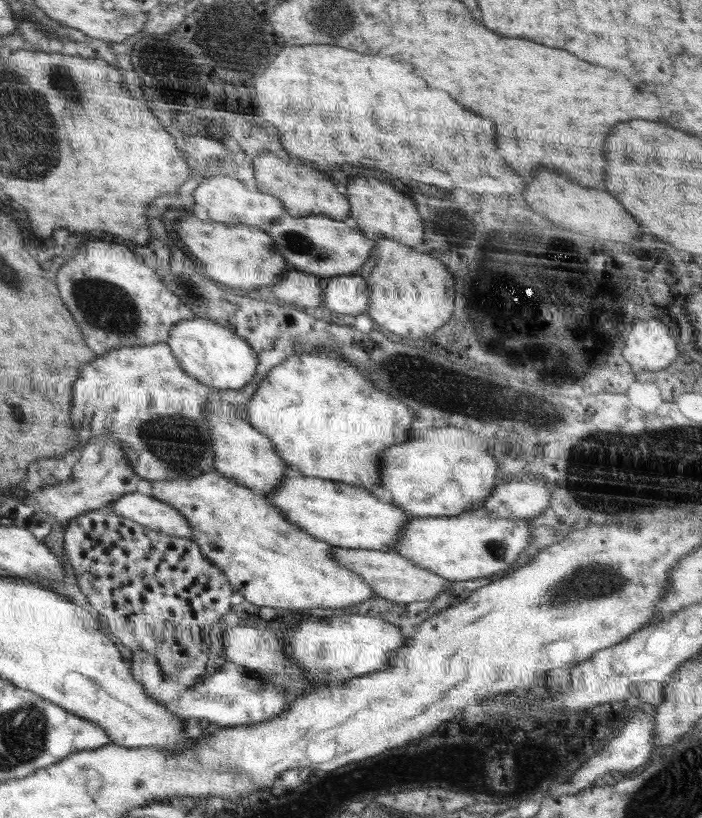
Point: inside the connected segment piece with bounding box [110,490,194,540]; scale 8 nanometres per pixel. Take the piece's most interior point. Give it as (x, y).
(148, 511)

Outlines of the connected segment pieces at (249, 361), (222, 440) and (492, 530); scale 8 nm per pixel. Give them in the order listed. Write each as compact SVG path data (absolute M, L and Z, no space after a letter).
M185 320L171 326L170 336L167 338L168 346L174 352L179 366L214 390L238 390L248 384L257 369L258 357L252 347L232 330L222 328L216 322L208 320Z
M224 397L209 400L206 416L211 431L211 443L215 454L214 470L241 483L248 488L268 494L279 487L281 480L292 473L292 469L276 454L272 441L252 425L236 416L236 408Z
M473 512L462 513L451 517L414 517L401 530L401 537L393 548L400 556L407 558L420 568L425 568L434 574L440 574L448 580L470 580L505 574L510 571L510 565L533 544L531 524L528 518L492 518L491 516L476 516Z

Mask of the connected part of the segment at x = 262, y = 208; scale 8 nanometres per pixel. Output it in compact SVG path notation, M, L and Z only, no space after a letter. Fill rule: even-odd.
M212 176L204 180L194 190L194 200L206 208L210 220L233 225L243 224L264 228L286 213L283 202L279 198L258 189L250 190L239 180L229 176Z

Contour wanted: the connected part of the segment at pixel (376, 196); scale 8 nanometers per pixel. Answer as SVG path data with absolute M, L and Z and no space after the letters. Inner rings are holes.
M356 178L352 182L348 182L348 196L350 200L350 208L352 208L352 218L356 220L356 224L360 226L360 230L366 231L384 238L384 236L406 246L416 246L424 240L424 226L422 226L422 218L414 208L414 202L410 198L406 198L402 192L396 192L392 186L382 184L376 178ZM370 228L378 228L382 234L370 230Z

